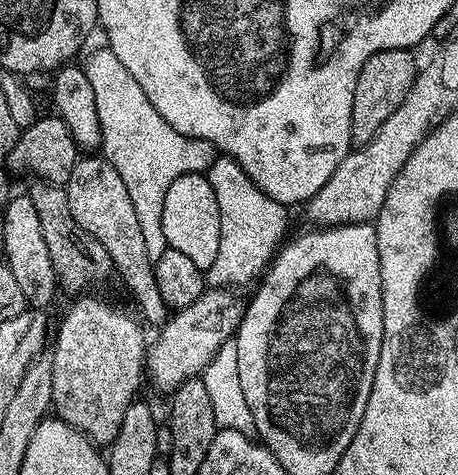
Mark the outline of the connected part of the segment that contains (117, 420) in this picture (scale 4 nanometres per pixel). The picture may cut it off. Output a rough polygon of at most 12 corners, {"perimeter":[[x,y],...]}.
{"perimeter":[[81,295],[51,350],[60,420],[119,435],[147,369],[146,330]]}

